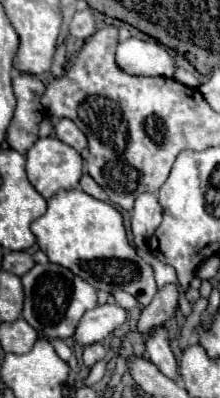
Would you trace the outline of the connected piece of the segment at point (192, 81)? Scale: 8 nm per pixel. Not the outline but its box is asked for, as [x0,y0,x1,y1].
[173,67,199,87]

